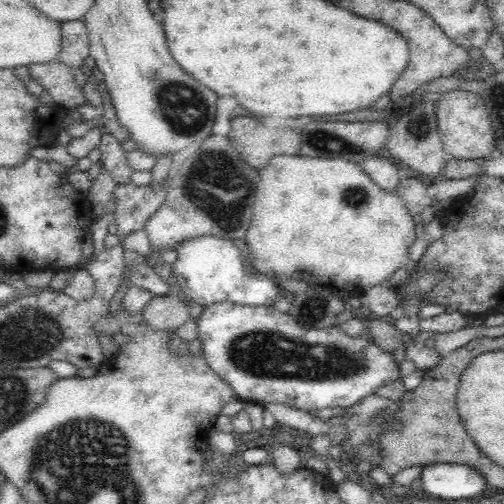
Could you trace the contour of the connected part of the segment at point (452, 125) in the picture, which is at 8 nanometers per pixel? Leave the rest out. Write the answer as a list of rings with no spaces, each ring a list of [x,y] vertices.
[[[451,90],[439,93],[436,96],[434,114],[443,151],[449,157],[484,158],[497,148],[494,129],[492,129],[490,117],[479,94],[468,90]]]

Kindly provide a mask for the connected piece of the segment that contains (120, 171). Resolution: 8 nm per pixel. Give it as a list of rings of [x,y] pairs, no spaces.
[[[102,133],[97,146],[101,152],[102,164],[108,169],[113,179],[119,185],[130,183],[133,170],[126,163],[126,151],[122,149],[120,141],[111,134]]]

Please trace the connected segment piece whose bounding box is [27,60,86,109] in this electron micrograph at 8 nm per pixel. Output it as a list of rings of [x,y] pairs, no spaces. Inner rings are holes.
[[[52,60],[28,65],[27,70],[30,78],[47,90],[56,105],[72,109],[86,103],[83,89],[80,89],[74,79],[74,69],[66,66],[62,61]]]

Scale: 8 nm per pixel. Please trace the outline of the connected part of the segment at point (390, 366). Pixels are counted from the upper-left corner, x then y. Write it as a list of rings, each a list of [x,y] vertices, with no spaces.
[[[217,302],[206,305],[194,322],[196,339],[202,343],[201,354],[206,359],[206,365],[230,385],[234,396],[244,404],[264,406],[266,403],[277,403],[312,414],[324,408],[352,407],[380,386],[401,378],[392,352],[382,351],[368,336],[352,338],[336,326],[303,329],[290,313],[281,313],[274,306]]]

